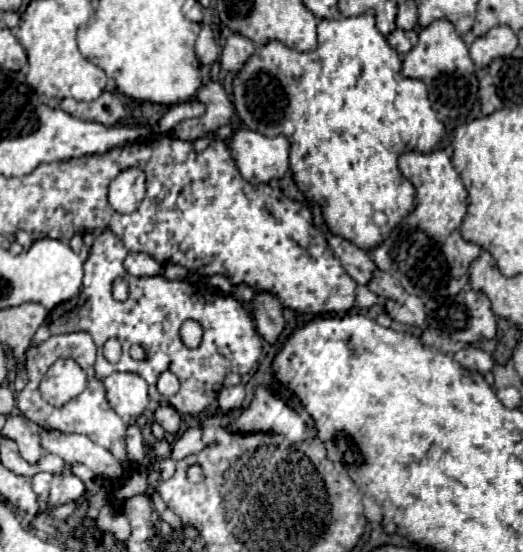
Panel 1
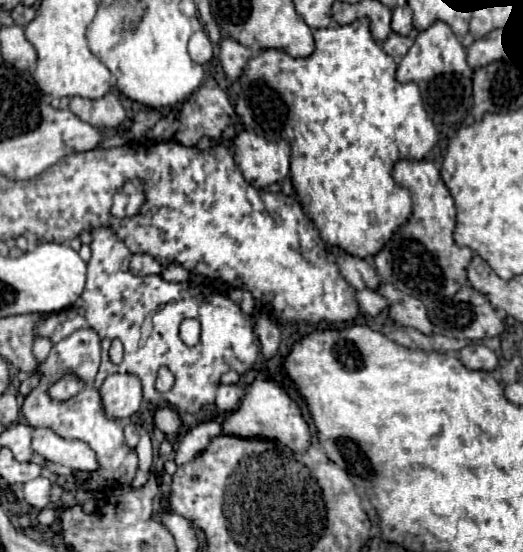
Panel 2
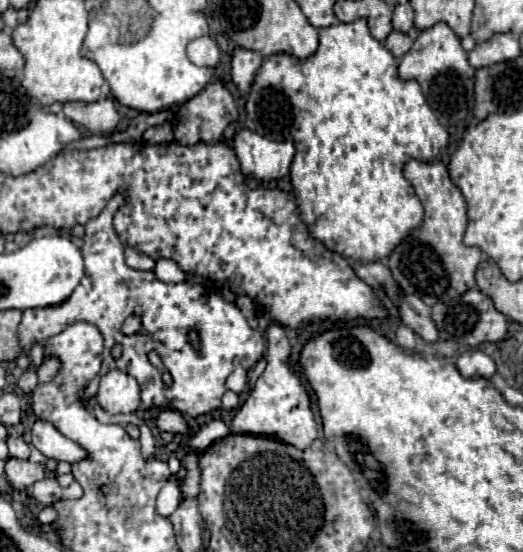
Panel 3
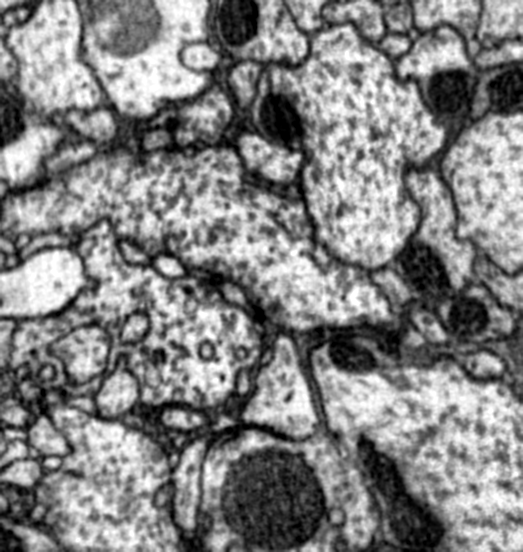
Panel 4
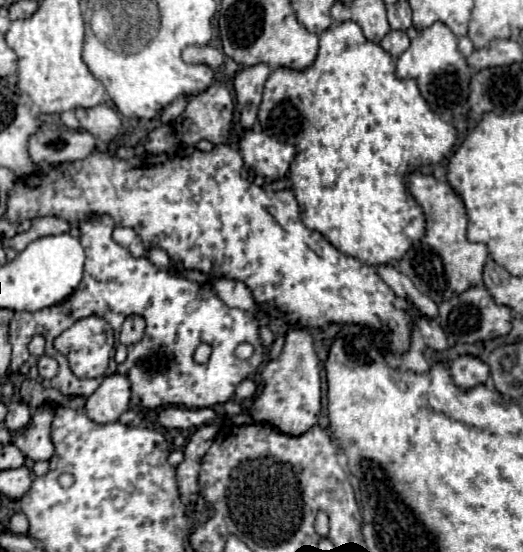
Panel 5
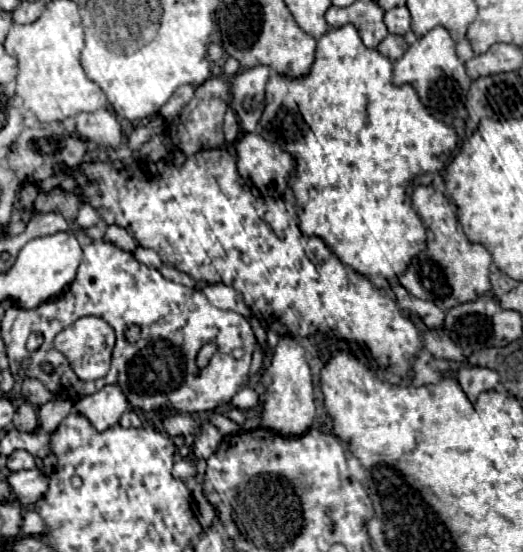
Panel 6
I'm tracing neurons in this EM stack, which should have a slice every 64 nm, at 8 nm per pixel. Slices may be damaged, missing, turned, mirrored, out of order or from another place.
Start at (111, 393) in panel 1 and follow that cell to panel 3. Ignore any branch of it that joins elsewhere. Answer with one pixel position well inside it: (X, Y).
(118, 393)

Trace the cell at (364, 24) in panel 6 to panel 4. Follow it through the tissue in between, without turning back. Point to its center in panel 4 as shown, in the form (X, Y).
(365, 11)

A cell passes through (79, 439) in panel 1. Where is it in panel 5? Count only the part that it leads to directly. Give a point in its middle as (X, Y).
(35, 442)

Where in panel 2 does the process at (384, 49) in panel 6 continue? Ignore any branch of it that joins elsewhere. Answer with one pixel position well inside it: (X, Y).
(397, 47)

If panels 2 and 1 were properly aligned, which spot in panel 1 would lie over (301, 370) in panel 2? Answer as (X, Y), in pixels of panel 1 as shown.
(306, 364)

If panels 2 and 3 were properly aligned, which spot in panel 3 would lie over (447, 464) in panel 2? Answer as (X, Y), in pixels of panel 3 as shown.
(445, 460)

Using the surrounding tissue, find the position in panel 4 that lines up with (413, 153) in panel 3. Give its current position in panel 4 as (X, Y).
(411, 151)

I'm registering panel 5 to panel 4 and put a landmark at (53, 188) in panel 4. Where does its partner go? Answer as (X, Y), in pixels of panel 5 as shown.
(53, 175)

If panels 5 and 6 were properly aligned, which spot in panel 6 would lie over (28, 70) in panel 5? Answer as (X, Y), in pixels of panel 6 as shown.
(28, 74)

